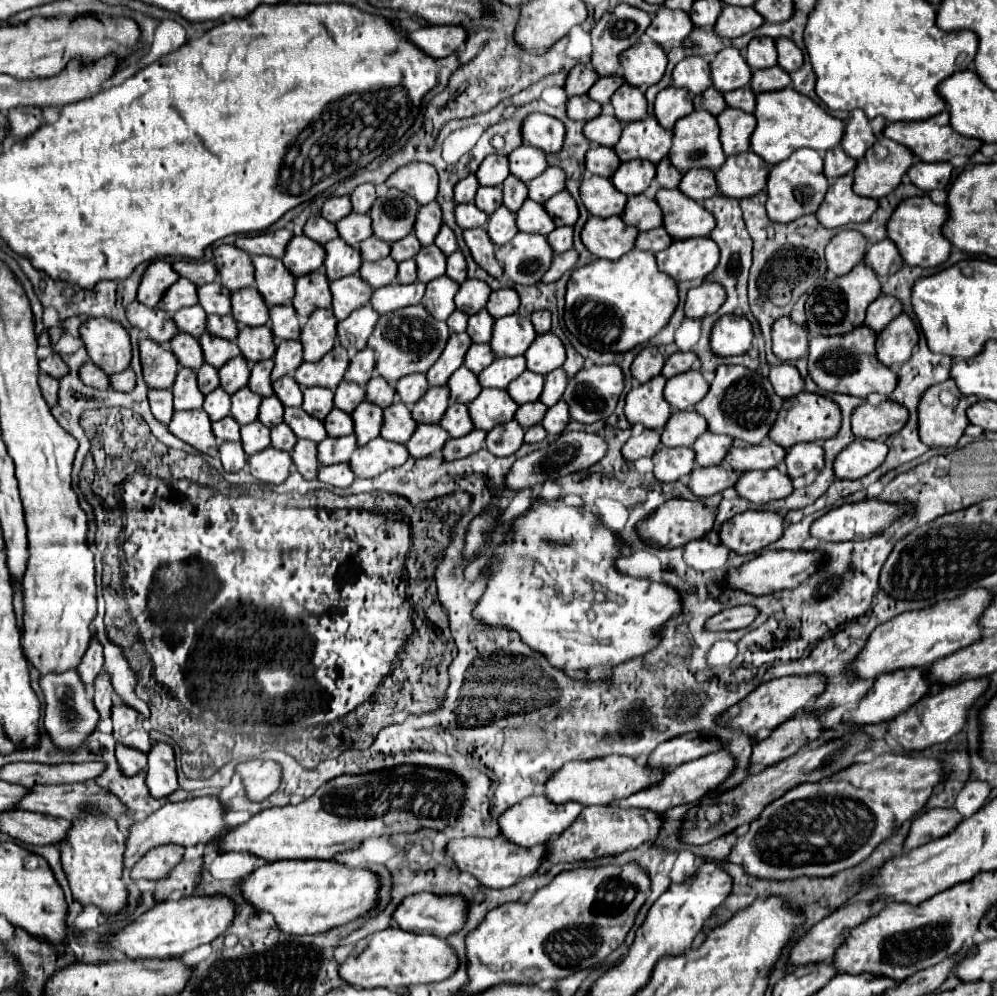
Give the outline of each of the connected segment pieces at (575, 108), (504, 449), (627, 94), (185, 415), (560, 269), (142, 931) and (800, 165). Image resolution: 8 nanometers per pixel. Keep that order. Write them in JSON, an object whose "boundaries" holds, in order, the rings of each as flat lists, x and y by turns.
{"boundaries":[[[581,95,581,97,571,97,567,103,567,115,575,121,589,121,595,119,597,115,601,115,601,103,593,103,593,99,589,99,589,95]],[[517,421,501,423,487,433,485,445,497,457,509,457,523,445,523,427]],[[627,83,621,85,613,93,611,105,615,107,615,117,621,123,631,123,631,121,637,121,637,119,645,119,645,115,647,115,645,93,637,87,629,87]],[[175,411,173,421,169,423,169,431,193,445,197,451,217,457,217,439,211,431,211,421,205,411]],[[569,249,569,251,565,251,565,253,557,253,557,255,553,257,551,269,545,273,545,277,543,277,541,281,543,281,543,283,555,283,565,271,569,271,569,269,575,267,577,259,579,259,579,253,577,253,575,249]],[[225,895,205,897,179,897,157,903,153,909,143,913,137,921,127,925,123,931,109,939,109,947,121,951,129,959,165,959,179,957,203,943,211,943,223,935,235,919,235,903]],[[801,149,771,169,769,183,767,183,767,205,765,207,773,221,789,223,803,215,811,215,817,211,817,207,821,207,821,201,825,199,827,189,829,189,829,179,825,177,821,163,823,163,823,157,817,151]]]}

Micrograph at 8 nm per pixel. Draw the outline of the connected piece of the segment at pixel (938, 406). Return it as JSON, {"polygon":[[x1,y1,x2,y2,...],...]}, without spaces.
{"polygon":[[953,379,929,387,929,391,925,391,925,395,921,397,921,403,919,403,921,441,927,443,929,447,955,447,969,425,967,409,977,401,979,399,973,399,971,395,969,397,961,395,961,391,957,391,957,383,953,383]]}

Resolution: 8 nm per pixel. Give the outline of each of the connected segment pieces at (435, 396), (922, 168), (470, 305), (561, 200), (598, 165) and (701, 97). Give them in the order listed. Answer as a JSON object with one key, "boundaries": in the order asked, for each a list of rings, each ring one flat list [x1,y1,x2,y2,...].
{"boundaries":[[[429,387,427,393,413,405,413,419,417,423,439,423,449,407,449,387]],[[917,161,909,171,911,183,915,183,923,191,933,191,933,189,945,189,949,179,951,179,953,165,951,163,921,163]],[[467,279,465,283,461,283,459,293,455,295,455,305,457,309,465,311,467,315,475,315,477,311,481,311,487,303,491,295,491,287,481,281,481,279]],[[565,191,553,195,553,199,549,199,545,203,545,209,553,217,555,225,575,225,575,221,579,219,577,201,573,197,569,197,569,193,565,193]],[[593,145,585,155,585,167,591,175,609,179,617,171,619,165,621,165,621,161,617,159,617,153,613,151,613,147]],[[709,87,707,91,699,93,695,97,695,109,705,109,709,111,711,115,719,115,723,109,725,109,725,99,723,99,723,93,717,91,715,87]]]}

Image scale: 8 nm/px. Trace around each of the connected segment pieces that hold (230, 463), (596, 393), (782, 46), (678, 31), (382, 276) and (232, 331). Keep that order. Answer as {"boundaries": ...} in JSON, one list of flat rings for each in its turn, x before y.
{"boundaries":[[[233,441,233,443,221,443,219,445,219,457,221,457,221,463,225,467,225,471,241,471,245,469,249,457,245,457,243,453,243,447,239,441]],[[615,363,599,365,599,367,591,365,587,369,581,369,569,381,569,385,563,393,563,399,569,403,571,419,575,419,579,423,595,423,599,419,607,419,615,411,623,389,625,389,625,377,623,377,623,371,619,365,615,365]],[[777,39,777,53,779,53,779,65,787,73,793,73,803,67,803,51,791,39]],[[661,7,655,19,651,21,647,35,655,43,665,45,667,41,681,43,691,31,693,31,693,23,689,21,689,15,685,11,669,11,667,7]],[[385,257,385,259,379,259,379,261,363,263,359,273,373,289,379,289,379,287,385,287,389,283,395,283,395,279,397,279,397,261,393,257]],[[209,315,207,317,207,331,211,335,235,341,237,339,237,321,231,315]]]}

